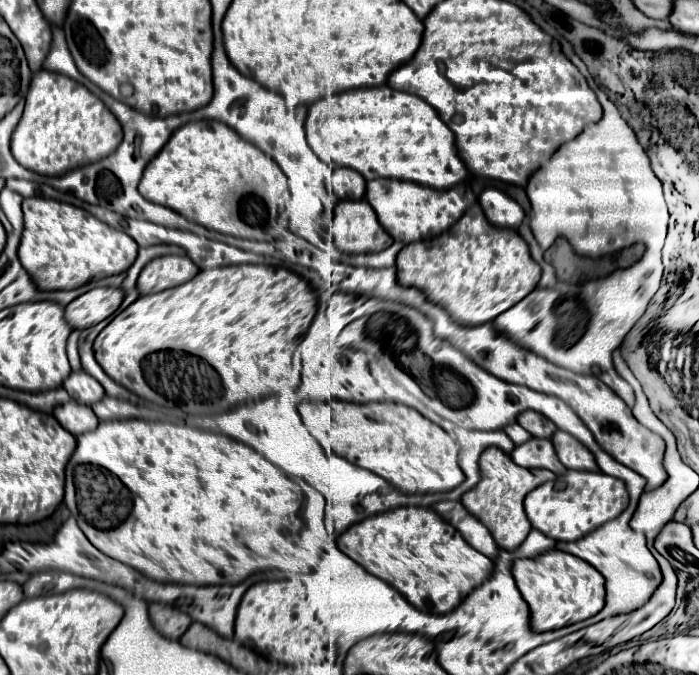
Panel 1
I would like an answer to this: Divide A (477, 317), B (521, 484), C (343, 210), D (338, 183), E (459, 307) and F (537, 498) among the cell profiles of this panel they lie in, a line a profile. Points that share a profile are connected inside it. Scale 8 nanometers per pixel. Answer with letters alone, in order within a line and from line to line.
A E
B
C
D
F

